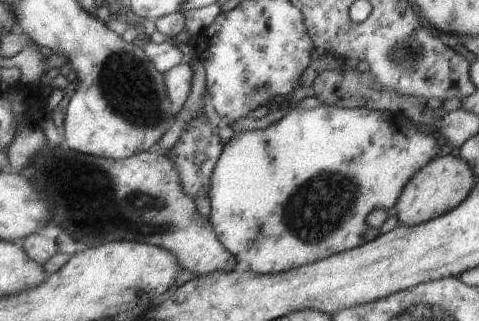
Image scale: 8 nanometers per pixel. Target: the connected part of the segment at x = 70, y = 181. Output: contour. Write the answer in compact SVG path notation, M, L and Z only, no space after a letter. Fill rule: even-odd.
M47 144L31 177L35 177L35 189L49 201L51 221L88 248L113 241L149 243L171 251L180 267L197 276L240 266L220 243L209 217L201 215L195 199L183 191L179 171L167 154L144 151L114 160Z

